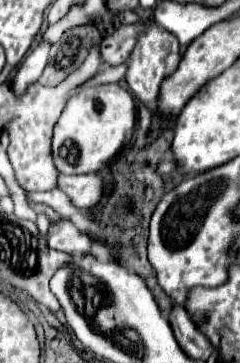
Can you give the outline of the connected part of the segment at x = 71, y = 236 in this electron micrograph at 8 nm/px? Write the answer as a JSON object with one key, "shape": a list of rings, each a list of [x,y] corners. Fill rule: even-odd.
{"shape":[[[64,219],[58,225],[52,225],[46,235],[46,241],[52,249],[66,251],[66,253],[80,253],[80,255],[90,253],[90,247],[92,247],[90,237],[82,235],[70,219]]]}

